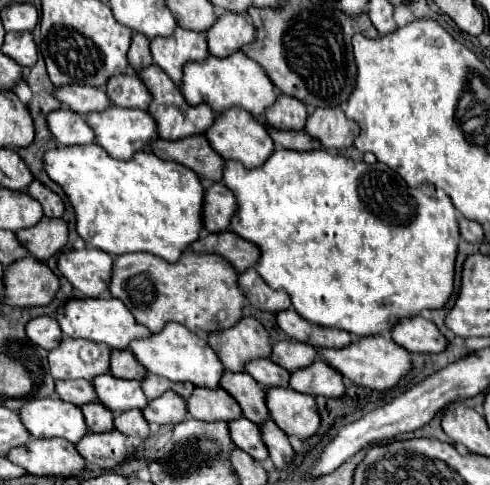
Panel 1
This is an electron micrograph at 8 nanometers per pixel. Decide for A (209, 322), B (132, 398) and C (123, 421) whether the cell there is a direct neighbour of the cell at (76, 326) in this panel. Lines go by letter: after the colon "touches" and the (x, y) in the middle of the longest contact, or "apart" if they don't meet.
A: touches (131, 312)
B: apart
C: apart

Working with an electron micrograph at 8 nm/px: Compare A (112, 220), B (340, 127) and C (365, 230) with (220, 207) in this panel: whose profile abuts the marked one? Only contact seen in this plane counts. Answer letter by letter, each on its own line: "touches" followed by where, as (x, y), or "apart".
A: touches (202, 211)
B: apart
C: touches (236, 201)

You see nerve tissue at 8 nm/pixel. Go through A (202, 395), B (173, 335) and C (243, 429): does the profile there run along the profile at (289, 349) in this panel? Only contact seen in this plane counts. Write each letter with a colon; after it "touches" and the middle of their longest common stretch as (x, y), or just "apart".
A: apart
B: apart
C: apart

